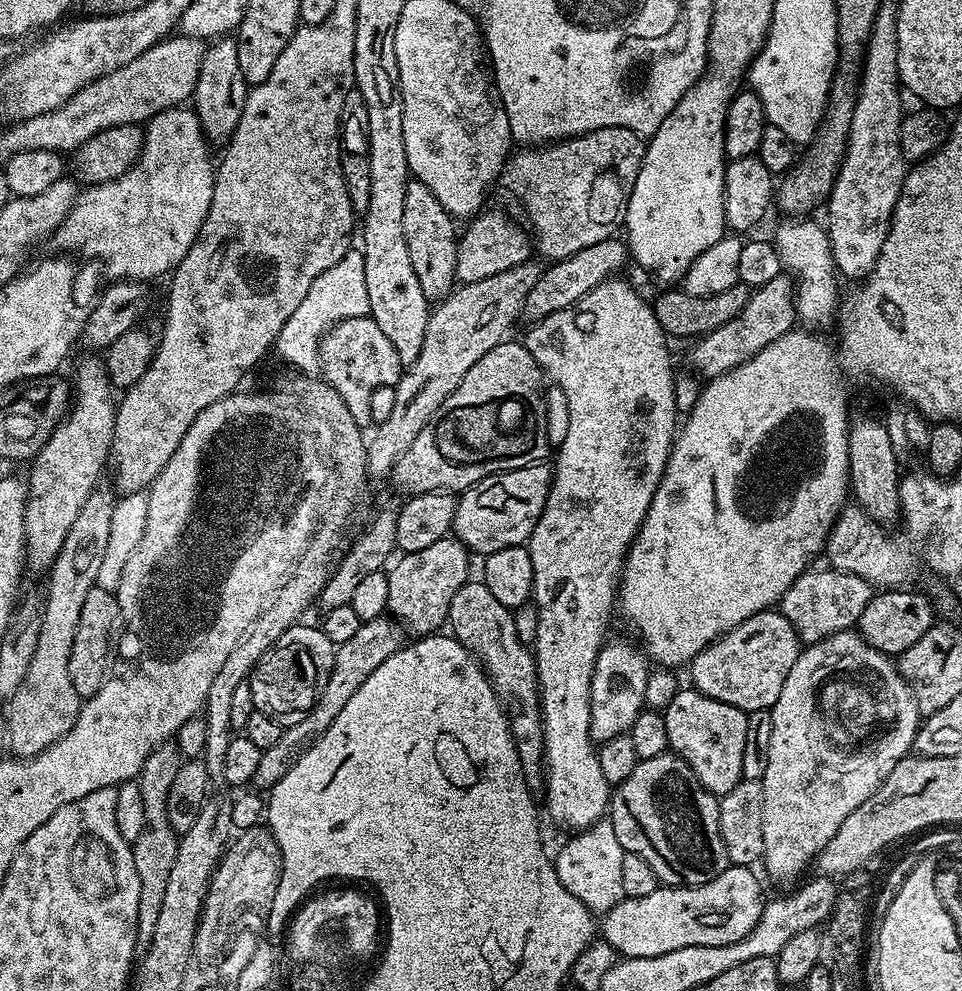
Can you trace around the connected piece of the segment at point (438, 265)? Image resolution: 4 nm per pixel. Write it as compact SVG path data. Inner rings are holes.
M415 178L409 179L406 186L406 206L402 206L402 227L406 230L406 246L410 250L410 262L414 262L414 275L418 278L418 283L422 286L422 294L426 294L429 302L439 302L453 291L457 283L456 278L456 259L458 258L458 227L457 221L452 213L448 212L438 198L429 188Z

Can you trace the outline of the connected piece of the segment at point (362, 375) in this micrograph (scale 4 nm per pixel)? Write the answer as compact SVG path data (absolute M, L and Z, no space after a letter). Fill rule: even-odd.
M359 316L346 318L333 324L320 339L320 371L319 375L346 402L346 410L350 410L350 418L361 430L373 427L370 414L370 398L374 390L382 386L395 386L402 375L402 365L398 358L398 350L387 340L386 334L378 327L372 317Z

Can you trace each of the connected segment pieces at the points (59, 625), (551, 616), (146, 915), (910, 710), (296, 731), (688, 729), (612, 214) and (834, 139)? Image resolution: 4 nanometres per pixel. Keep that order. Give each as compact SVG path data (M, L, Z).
M97 486L82 506L58 558L47 569L48 597L44 600L44 612L39 613L40 630L34 648L34 658L26 672L22 686L7 701L8 744L16 758L36 756L62 738L74 726L80 713L82 698L70 682L70 649L74 647L74 634L78 631L78 617L86 594L96 587L98 569L102 567L102 554L110 538L110 520L114 518L114 506L118 499L111 487Z
M610 278L590 294L583 296L574 308L558 310L550 314L544 320L535 321L532 329L522 337L522 343L528 349L528 353L538 362L540 371L544 373L549 381L552 380L560 387L564 400L568 403L568 429L564 432L564 441L560 444L560 453L556 456L556 464L552 468L552 485L550 494L546 498L546 506L542 510L542 518L532 531L532 537L528 539L527 549L530 554L530 562L534 566L534 582L532 583L532 594L534 605L536 604L536 644L534 643L534 655L536 657L536 669L538 670L538 682L540 683L540 718L544 722L544 782L542 793L544 800L548 803L548 816L556 824L561 824L568 830L579 830L589 828L592 824L605 819L610 808L610 785L602 775L602 766L598 762L598 748L590 734L590 682L594 674L594 666L601 648L606 643L608 632L608 619L618 604L618 589L620 586L620 570L624 566L624 557L628 554L628 547L632 539L638 534L642 522L646 518L646 510L650 510L650 502L654 502L654 494L660 485L660 479L664 476L668 456L672 452L672 442L678 431L678 413L676 411L676 382L677 373L672 373L672 352L668 349L670 343L664 328L658 322L656 309L651 303L648 304L640 297L636 288L631 288L624 278Z
M175 743L160 744L146 758L142 766L138 783L142 790L142 802L146 809L146 826L142 826L142 834L132 843L134 870L138 870L138 930L136 931L137 949L147 948L150 938L154 938L154 925L158 922L158 914L162 911L162 901L166 894L166 885L170 879L170 869L174 867L174 854L178 854L180 836L171 828L167 818L167 798L171 792L174 778L182 763L180 749Z
M856 630L839 632L817 644L807 645L790 674L786 674L782 694L778 694L778 702L774 702L770 711L770 754L762 781L762 868L768 871L770 879L788 884L805 875L808 864L810 868L826 842L838 834L838 826L842 826L866 798L875 794L890 770L913 751L922 717L897 661L874 650Z
M387 615L361 622L357 632L349 640L338 645L330 678L320 691L320 698L316 701L316 705L306 714L306 718L302 718L302 722L297 724L287 725L282 738L278 738L278 743L261 751L255 783L261 784L264 790L271 789L272 785L277 784L292 769L294 762L298 762L298 758L302 758L302 754L310 750L312 743L324 733L330 722L334 722L334 718L342 714L342 706L350 702L350 697L357 692L358 686L362 686L362 682L366 682L366 678L370 678L370 674L374 674L374 670L378 670L378 666L382 666L382 662L386 662L390 654L403 648L405 643L406 633L403 626Z
M691 686L681 687L680 692L674 694L674 702L670 702L670 706L663 709L663 713L669 749L688 763L690 770L694 770L698 782L702 782L704 789L717 798L734 790L734 786L738 786L738 782L744 779L742 753L746 747L748 713L726 702L718 702L718 698L710 698Z
M599 128L593 132L588 132L584 136L574 136L563 142L549 143L547 146L524 146L509 155L508 161L504 163L504 168L500 172L499 187L504 187L524 207L524 212L528 215L529 222L532 223L530 232L534 237L535 251L539 255L541 252L546 258L545 261L565 260L568 256L578 254L578 250L586 250L586 246L594 246L594 242L602 242L615 237L619 233L616 231L621 231L624 222L624 210L628 207L628 199L634 190L634 182L638 178L638 170L644 161L645 147L645 141L637 136L635 132L625 128Z
M843 72L832 77L832 89L828 92L828 107L824 110L824 117L815 138L812 139L810 147L805 151L809 152L805 156L803 153L791 171L779 181L778 208L780 204L785 217L807 217L819 204L821 207L827 201L828 195L832 193L836 172L840 168L840 161L844 159L844 151L848 148L850 118L856 105L856 89L858 87L854 76Z

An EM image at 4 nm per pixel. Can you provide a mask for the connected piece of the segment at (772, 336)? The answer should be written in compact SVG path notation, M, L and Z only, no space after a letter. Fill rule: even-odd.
M782 274L766 282L766 286L755 289L749 295L746 306L726 326L718 326L718 330L708 332L695 341L696 369L695 375L700 378L711 378L726 374L730 369L737 368L742 362L754 358L758 350L770 346L782 334L793 331L797 323L796 315L796 285L788 274Z

